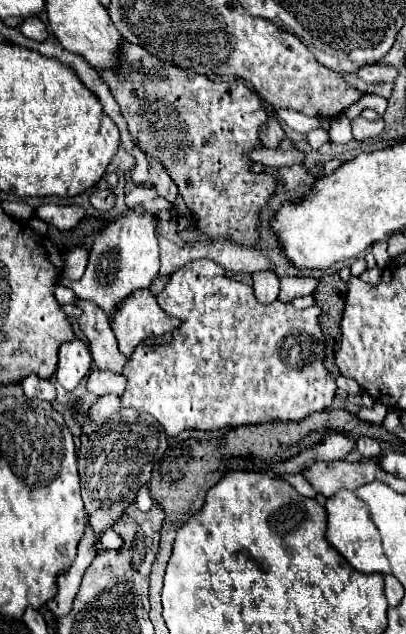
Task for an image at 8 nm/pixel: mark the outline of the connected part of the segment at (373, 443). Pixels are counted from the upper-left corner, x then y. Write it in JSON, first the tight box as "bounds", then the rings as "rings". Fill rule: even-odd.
{"bounds":[357,436,381,458],"rings":[[[359,436],[357,438],[357,452],[363,458],[377,458],[381,454],[381,444],[379,444],[379,440],[375,440],[371,436]]]}

